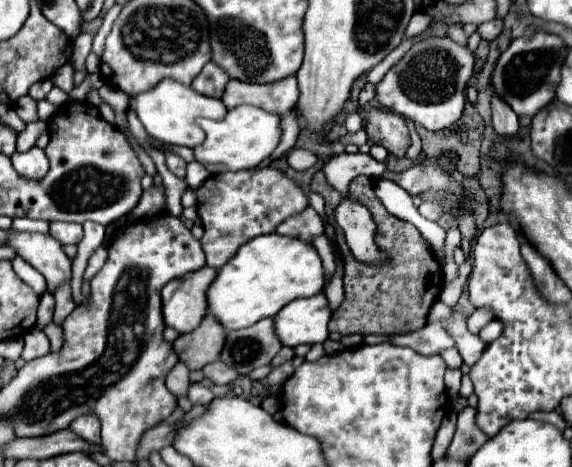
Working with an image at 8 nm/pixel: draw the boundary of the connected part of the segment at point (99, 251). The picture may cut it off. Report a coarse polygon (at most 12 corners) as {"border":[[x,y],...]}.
{"border":[[106,246],[97,248],[88,260],[83,282],[89,284],[93,274],[105,264]]}

